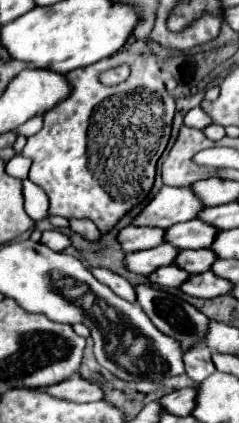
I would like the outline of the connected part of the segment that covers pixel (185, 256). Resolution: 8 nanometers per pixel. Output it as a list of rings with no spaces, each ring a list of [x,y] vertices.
[[[204,248],[204,250],[182,250],[176,258],[176,266],[184,268],[190,274],[200,274],[210,270],[212,262],[216,262],[218,256],[214,250]]]

